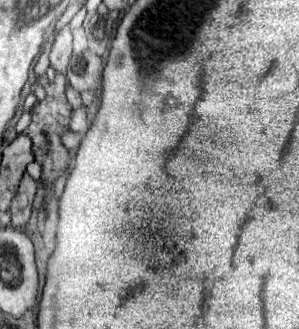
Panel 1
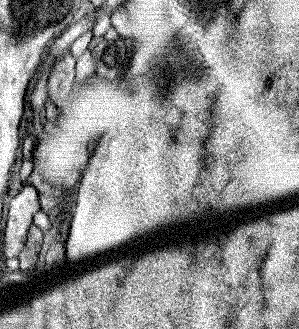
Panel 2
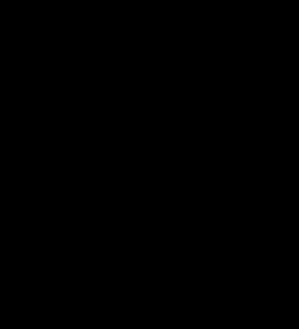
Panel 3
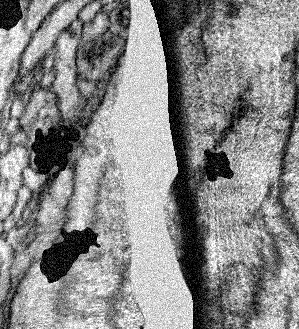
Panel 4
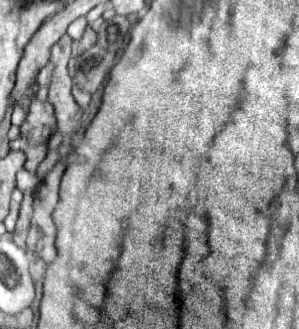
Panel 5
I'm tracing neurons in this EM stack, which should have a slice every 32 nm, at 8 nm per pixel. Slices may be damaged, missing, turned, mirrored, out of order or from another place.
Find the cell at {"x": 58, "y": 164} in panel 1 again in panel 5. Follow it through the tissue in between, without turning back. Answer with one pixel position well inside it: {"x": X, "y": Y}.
{"x": 40, "y": 127}

